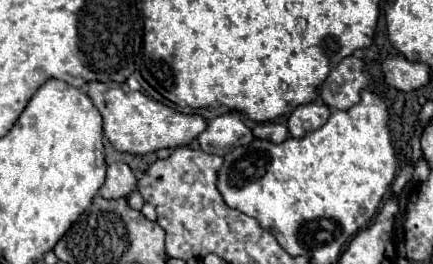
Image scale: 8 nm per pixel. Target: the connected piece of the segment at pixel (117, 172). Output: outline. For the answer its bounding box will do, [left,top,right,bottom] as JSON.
[101,163,137,199]

